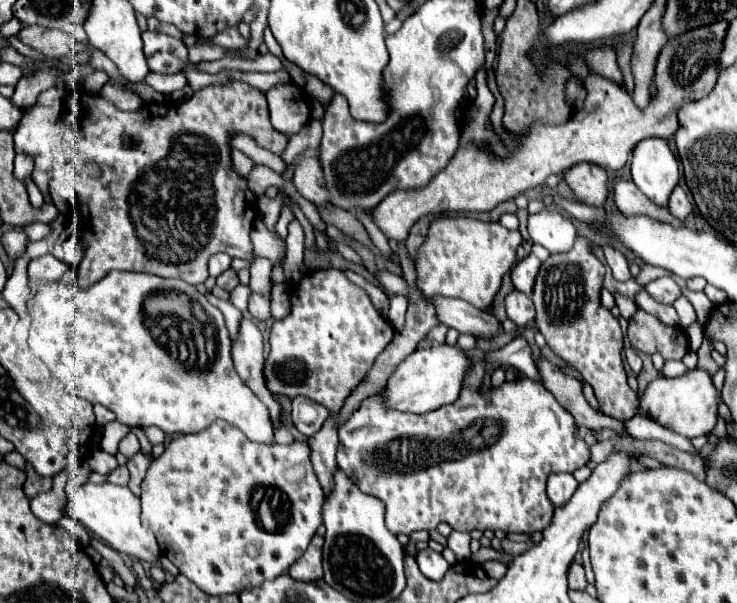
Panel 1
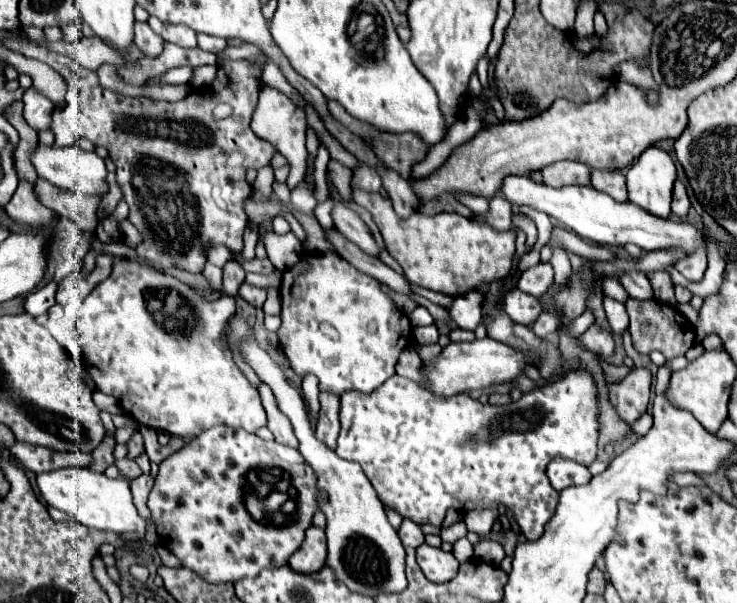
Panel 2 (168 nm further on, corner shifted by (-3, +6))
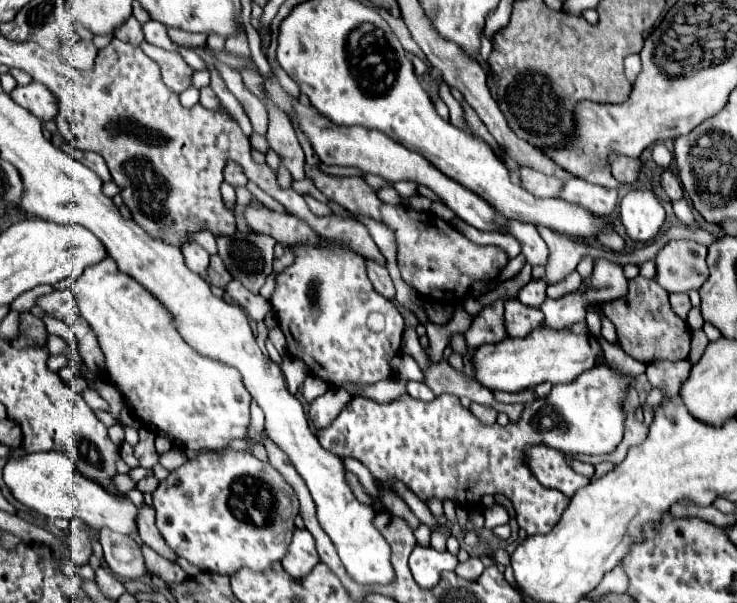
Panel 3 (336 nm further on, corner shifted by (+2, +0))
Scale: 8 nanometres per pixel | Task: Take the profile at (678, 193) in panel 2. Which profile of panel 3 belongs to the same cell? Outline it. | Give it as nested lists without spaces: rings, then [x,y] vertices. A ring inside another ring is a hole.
[[[665,171],[661,177],[663,177],[663,179],[661,179],[663,189],[665,189],[665,193],[669,195],[669,199],[671,199],[671,201],[679,201],[679,199],[683,199],[683,187],[681,187],[679,177],[673,175],[671,171]]]

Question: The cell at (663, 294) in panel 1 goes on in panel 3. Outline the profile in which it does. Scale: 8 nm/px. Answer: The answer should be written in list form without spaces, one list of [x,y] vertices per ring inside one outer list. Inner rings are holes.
[[[671,293],[669,299],[671,299],[671,307],[673,307],[673,311],[675,311],[681,319],[685,319],[685,317],[687,317],[687,311],[691,309],[689,295],[687,295],[687,293]]]

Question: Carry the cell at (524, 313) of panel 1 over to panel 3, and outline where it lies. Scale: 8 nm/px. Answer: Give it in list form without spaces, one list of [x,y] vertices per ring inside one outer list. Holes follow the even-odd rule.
[[[507,299],[505,301],[505,327],[509,337],[525,337],[529,335],[535,327],[541,325],[543,313],[541,309],[527,307],[519,303],[517,299]]]

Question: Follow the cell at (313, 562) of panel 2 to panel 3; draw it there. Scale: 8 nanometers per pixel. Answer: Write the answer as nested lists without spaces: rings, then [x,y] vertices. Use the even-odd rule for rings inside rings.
[[[295,529],[291,547],[287,555],[281,559],[283,569],[291,577],[303,577],[313,571],[313,567],[319,563],[317,551],[315,551],[315,539],[307,529]]]

